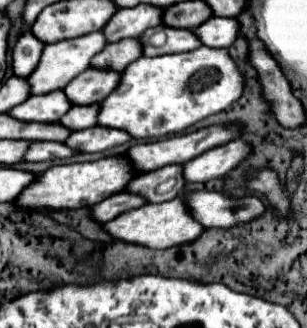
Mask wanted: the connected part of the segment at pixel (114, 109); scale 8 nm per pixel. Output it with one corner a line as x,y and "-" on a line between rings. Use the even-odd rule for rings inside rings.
202,45
188,53
140,57
122,73
120,85
100,103
98,123
126,129
134,139
180,133
200,119
220,113
244,93
244,75
228,49

